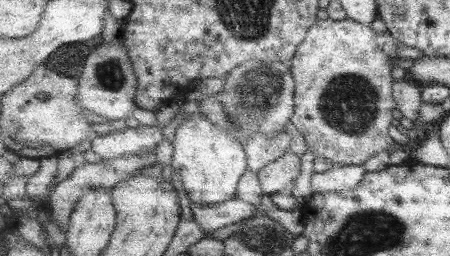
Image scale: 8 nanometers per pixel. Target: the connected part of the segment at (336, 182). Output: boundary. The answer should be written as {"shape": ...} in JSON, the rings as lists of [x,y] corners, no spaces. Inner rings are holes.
{"shape":[[[342,165],[323,173],[316,173],[314,177],[314,190],[316,194],[350,191],[358,188],[367,175],[366,168],[358,165]]]}

